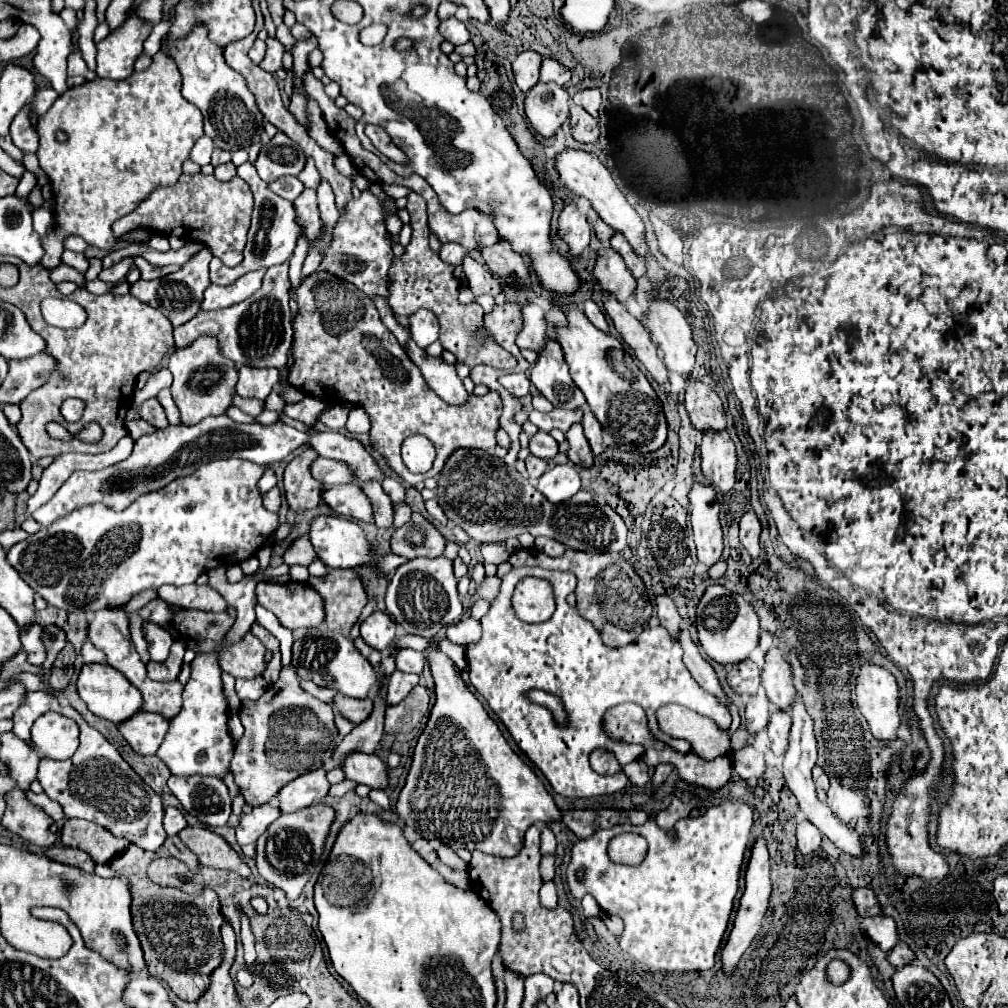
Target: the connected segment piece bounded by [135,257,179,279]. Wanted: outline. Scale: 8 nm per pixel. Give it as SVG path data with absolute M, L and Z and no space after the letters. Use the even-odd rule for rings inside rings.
M135 257L135 267L141 271L141 279L157 279L157 277L169 275L169 273L173 273L175 269L179 269L179 267L173 267L173 265L153 267L151 263L147 263L147 261L141 259L141 257Z

